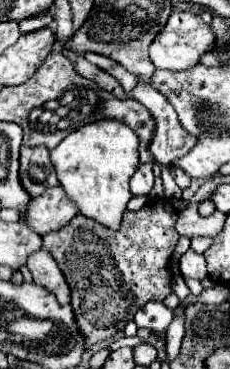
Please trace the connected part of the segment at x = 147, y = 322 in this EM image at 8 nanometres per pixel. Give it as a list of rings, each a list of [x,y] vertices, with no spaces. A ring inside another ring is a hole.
[[[148,301],[136,315],[134,321],[140,327],[148,327],[152,331],[166,331],[168,325],[172,323],[172,309],[168,309],[160,301]]]

